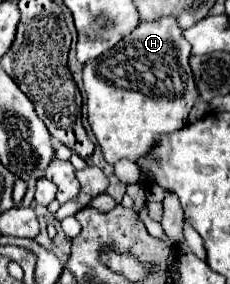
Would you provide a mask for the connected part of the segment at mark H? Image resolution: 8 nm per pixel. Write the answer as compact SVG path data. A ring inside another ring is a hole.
M163 16L159 20L149 20L149 22L141 20L137 28L127 38L123 38L115 48L107 50L97 60L85 64L83 84L87 92L89 126L103 150L107 164L113 166L121 158L137 162L141 156L149 156L159 136L171 134L187 124L189 110L193 108L199 92L195 88L195 78L189 66L191 44L187 44L181 32L183 30L179 28L173 16Z

